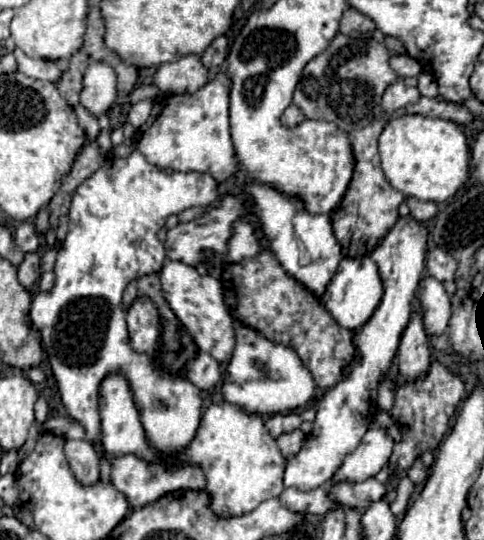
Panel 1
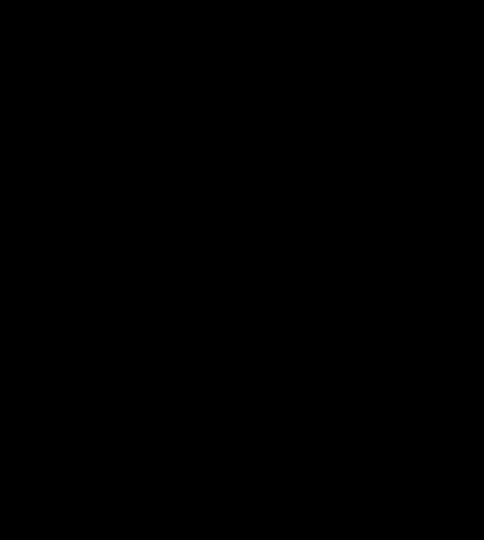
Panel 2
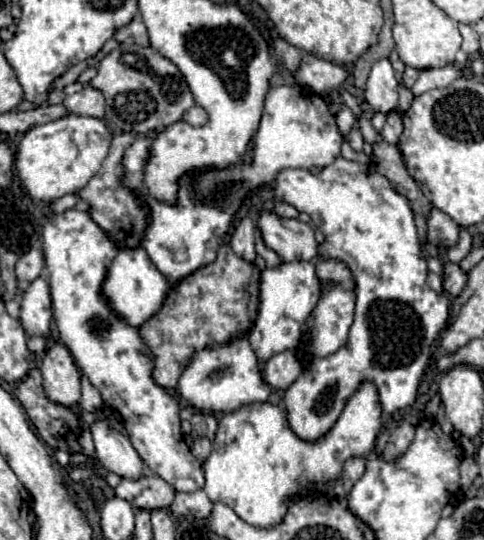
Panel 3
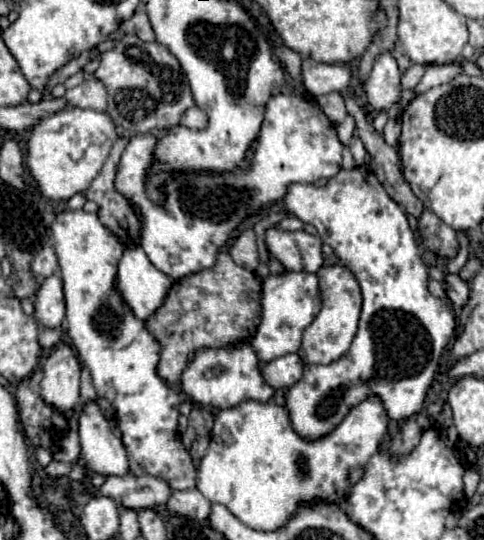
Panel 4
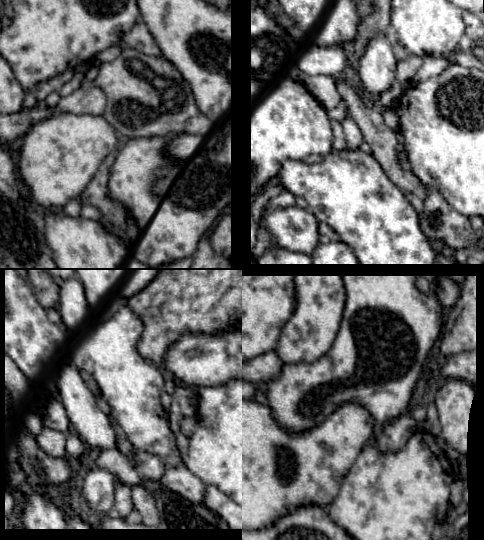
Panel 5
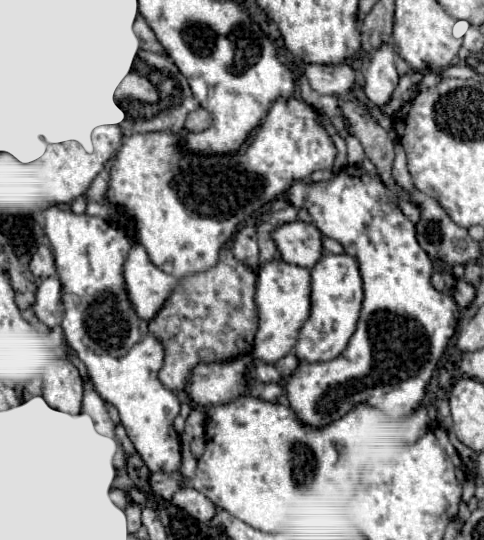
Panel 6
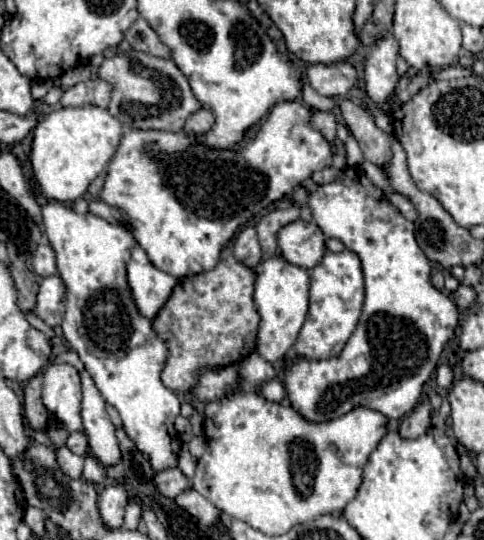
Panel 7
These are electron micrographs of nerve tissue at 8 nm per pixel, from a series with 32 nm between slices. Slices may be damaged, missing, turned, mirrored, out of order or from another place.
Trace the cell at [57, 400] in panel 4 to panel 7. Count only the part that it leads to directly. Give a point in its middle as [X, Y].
[62, 382]

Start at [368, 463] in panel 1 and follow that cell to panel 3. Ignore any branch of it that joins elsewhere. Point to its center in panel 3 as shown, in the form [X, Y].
[115, 452]

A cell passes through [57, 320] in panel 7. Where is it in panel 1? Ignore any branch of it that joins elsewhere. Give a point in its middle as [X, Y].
[434, 303]

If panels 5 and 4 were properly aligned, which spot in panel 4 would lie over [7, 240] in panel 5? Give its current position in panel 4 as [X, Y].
[13, 231]

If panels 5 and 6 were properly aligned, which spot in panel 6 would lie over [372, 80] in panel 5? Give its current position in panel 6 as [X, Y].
[375, 95]

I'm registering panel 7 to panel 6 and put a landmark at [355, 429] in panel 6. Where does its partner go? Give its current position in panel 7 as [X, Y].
[355, 429]

